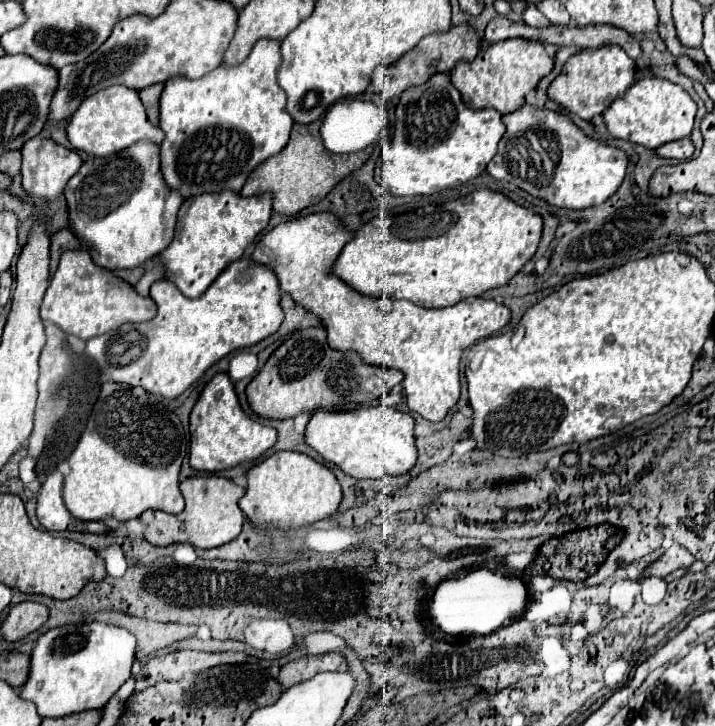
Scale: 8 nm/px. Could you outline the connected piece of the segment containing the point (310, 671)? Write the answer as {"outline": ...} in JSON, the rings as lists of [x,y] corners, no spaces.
{"outline":[[[328,652],[328,654],[318,654],[318,656],[302,656],[298,660],[288,662],[286,666],[282,666],[278,680],[284,688],[290,688],[292,684],[310,680],[318,672],[340,670],[344,666],[344,662],[346,662],[346,658],[340,652]]]}

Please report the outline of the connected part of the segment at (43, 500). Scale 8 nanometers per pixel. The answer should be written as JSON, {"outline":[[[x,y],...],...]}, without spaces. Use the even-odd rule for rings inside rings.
{"outline":[[[58,470],[48,474],[46,482],[42,484],[40,494],[38,494],[38,508],[36,508],[40,524],[48,532],[72,530],[72,532],[108,534],[110,528],[104,522],[82,522],[82,520],[76,520],[68,512],[68,508],[64,506],[64,500],[62,500],[62,484],[64,484],[64,478]]]}

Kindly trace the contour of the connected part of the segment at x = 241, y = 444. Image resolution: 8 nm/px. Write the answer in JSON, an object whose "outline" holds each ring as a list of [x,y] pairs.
{"outline":[[[216,374],[206,384],[204,392],[200,394],[191,411],[189,426],[191,432],[189,463],[198,472],[214,474],[244,462],[252,462],[276,444],[276,430],[272,426],[254,422],[242,412],[234,392],[234,384],[230,382],[228,374]]]}

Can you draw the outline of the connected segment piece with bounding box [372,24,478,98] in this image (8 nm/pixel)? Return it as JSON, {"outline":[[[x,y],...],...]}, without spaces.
{"outline":[[[468,24],[452,26],[444,34],[432,34],[428,38],[420,40],[408,54],[404,54],[400,58],[400,62],[396,62],[392,66],[378,66],[372,76],[372,84],[376,86],[378,94],[382,94],[386,98],[396,98],[404,90],[428,82],[428,78],[432,78],[434,74],[450,74],[452,68],[460,60],[470,62],[476,58],[476,54],[478,54],[478,34]]]}

